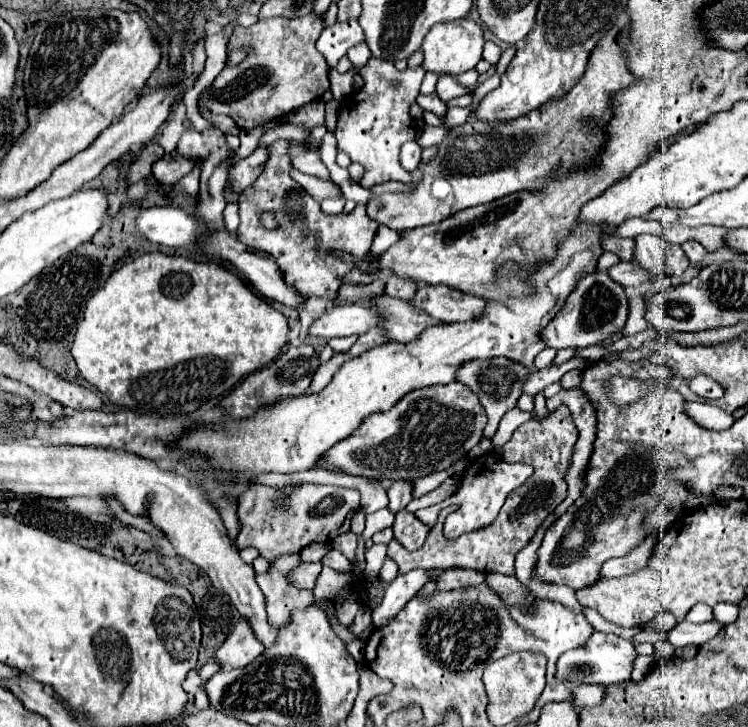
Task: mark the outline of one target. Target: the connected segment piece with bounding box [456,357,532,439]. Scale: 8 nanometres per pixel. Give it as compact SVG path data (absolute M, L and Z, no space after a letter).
M496 357L496 359L484 359L484 361L470 361L470 363L464 363L458 371L458 377L456 381L468 385L478 397L480 397L480 403L484 405L486 413L488 413L488 425L484 429L484 437L492 437L500 425L500 419L504 417L506 411L510 411L518 397L522 395L522 385L524 385L524 379L530 375L532 371L526 369L526 367L520 367L518 363L510 361L510 359L504 359L504 357Z

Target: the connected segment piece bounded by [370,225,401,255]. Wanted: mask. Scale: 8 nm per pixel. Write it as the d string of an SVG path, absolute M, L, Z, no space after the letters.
M379 225L373 243L371 245L371 253L380 255L401 239L400 232L392 230L385 225Z

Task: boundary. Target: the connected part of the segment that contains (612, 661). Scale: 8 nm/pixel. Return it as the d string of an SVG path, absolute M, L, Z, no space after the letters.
M596 631L582 649L568 651L558 659L558 675L562 679L572 681L572 683L612 685L612 683L620 683L620 681L630 679L634 659L636 659L636 651L634 651L630 641L620 639L618 635L608 635L608 633Z

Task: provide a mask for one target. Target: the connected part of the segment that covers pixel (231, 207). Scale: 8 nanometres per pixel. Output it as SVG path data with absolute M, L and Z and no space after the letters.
M228 203L226 209L224 209L224 223L226 223L226 229L236 235L236 229L238 229L238 205L236 203Z

